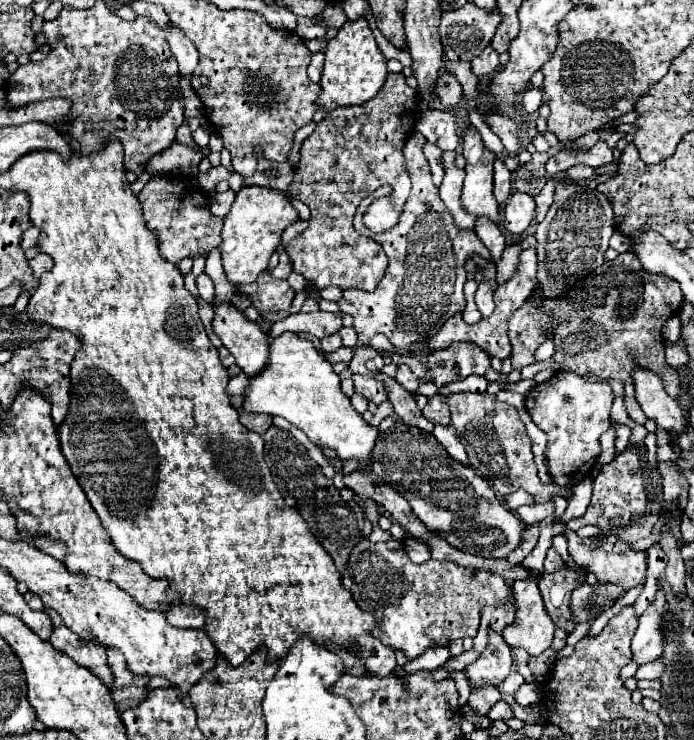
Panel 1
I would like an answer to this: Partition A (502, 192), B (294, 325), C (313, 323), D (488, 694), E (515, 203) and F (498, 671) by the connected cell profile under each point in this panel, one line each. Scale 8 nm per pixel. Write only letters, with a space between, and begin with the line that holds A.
A
B C
D
E
F

